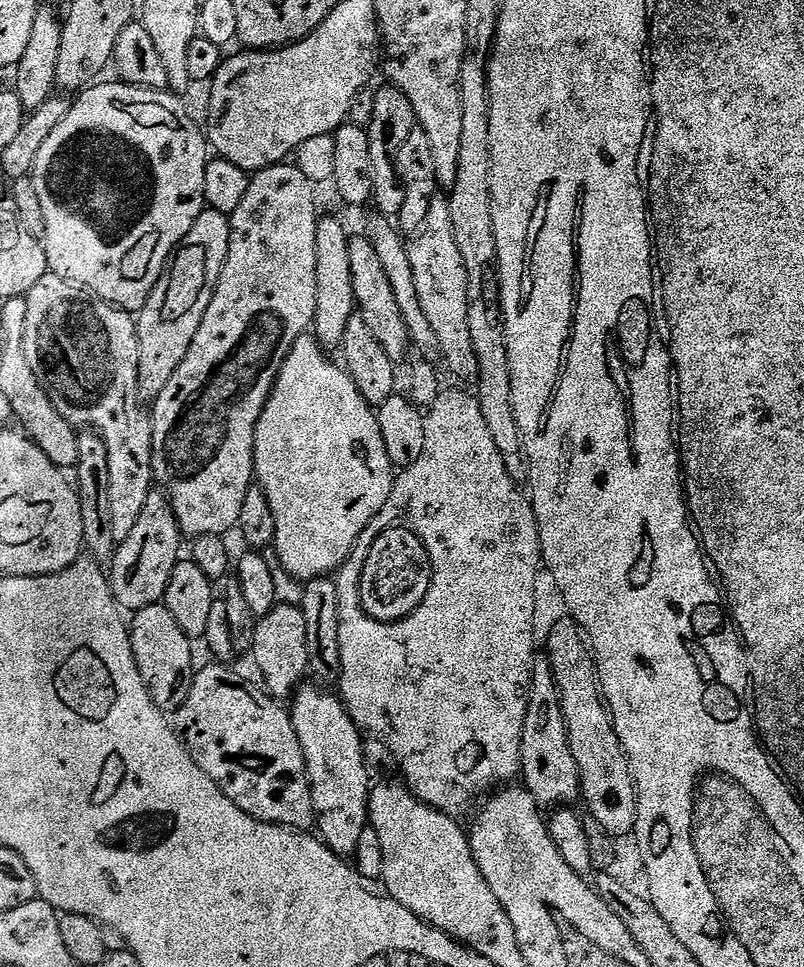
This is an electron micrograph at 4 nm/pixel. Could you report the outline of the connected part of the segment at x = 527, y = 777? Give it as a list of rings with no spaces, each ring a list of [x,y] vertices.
[[[537,658],[532,663],[526,722],[522,726],[520,770],[523,787],[541,806],[572,806],[581,799],[578,762],[574,758],[574,750],[570,750],[570,734],[566,726],[566,714],[562,714],[558,682],[546,658]]]

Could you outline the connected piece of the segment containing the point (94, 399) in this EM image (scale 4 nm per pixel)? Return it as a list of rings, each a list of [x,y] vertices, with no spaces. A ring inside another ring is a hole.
[[[49,272],[27,294],[24,357],[64,421],[80,430],[93,428],[102,442],[106,442],[110,460],[110,530],[118,542],[130,538],[130,530],[134,530],[138,514],[142,514],[142,506],[146,506],[146,498],[154,491],[152,418],[140,395],[139,341],[136,320],[129,313],[100,300],[78,284],[58,278],[58,274]]]

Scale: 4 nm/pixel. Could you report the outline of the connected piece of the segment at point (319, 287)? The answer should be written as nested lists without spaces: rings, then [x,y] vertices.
[[[321,215],[316,221],[316,241],[314,242],[316,269],[316,313],[312,319],[315,339],[320,341],[325,350],[339,349],[344,343],[346,326],[357,311],[354,298],[354,273],[350,270],[350,235],[343,228],[341,219],[335,215]]]

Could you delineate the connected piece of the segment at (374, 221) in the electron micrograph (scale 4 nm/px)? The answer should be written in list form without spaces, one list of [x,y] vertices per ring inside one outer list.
[[[379,214],[369,219],[366,235],[370,246],[374,246],[374,251],[378,253],[378,259],[382,261],[382,267],[386,270],[386,278],[394,290],[394,298],[398,301],[398,310],[402,310],[402,319],[406,322],[411,347],[415,351],[416,348],[420,351],[418,356],[421,361],[428,361],[435,366],[439,365],[442,357],[438,334],[434,334],[434,329],[430,326],[425,312],[422,311],[422,301],[418,299],[418,286],[414,286],[414,269],[410,267],[410,254],[405,237],[389,217]]]

